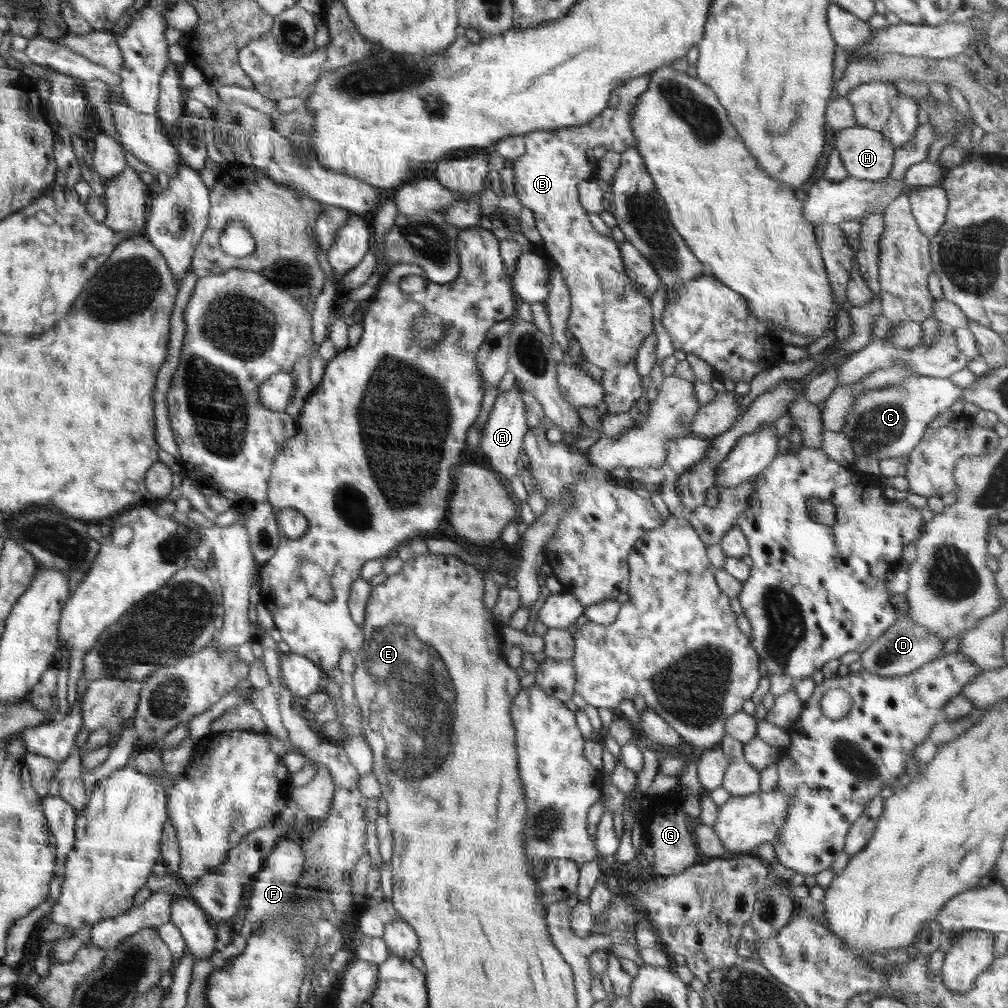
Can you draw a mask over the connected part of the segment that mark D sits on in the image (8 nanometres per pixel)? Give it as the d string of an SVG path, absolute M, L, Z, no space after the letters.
M904 610L897 616L896 622L888 627L872 644L861 652L860 662L862 670L883 677L907 675L913 670L918 670L923 664L933 661L943 654L943 643L936 635L925 631L924 627L913 624L910 616Z

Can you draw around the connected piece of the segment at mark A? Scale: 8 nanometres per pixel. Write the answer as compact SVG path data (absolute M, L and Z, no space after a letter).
M515 385L511 390L499 393L490 411L487 423L480 431L480 445L478 447L487 457L492 470L507 484L509 480L517 476L519 470L519 455L522 452L523 441L528 432L527 412L521 395L522 388Z

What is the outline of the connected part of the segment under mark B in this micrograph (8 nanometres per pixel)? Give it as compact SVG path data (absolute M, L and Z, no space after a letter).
M650 75L634 78L624 86L612 90L608 104L604 110L588 124L580 126L563 126L554 130L534 130L523 135L525 153L513 160L514 194L519 198L524 208L530 208L536 219L536 228L543 240L543 246L548 250L551 258L560 264L562 278L571 294L570 316L567 328L581 346L585 360L602 368L601 385L604 389L603 400L607 412L620 414L628 412L631 406L639 399L645 398L650 393L642 387L642 376L636 372L635 358L639 346L654 331L652 323L652 310L650 297L636 292L636 287L625 273L623 258L619 244L613 238L608 238L598 233L588 219L588 212L580 204L578 189L579 184L591 179L591 172L597 168L597 161L592 160L588 152L595 146L604 146L606 150L623 153L635 146L631 129L631 116L637 103L639 94L648 90Z

